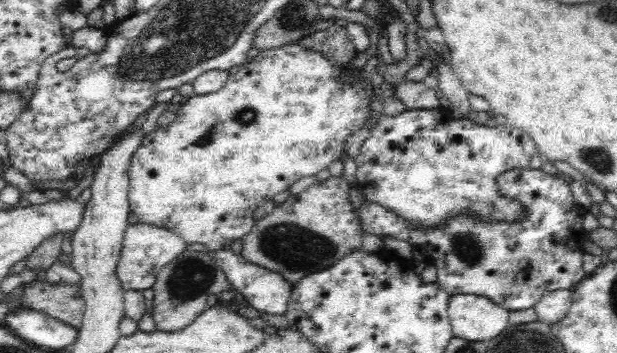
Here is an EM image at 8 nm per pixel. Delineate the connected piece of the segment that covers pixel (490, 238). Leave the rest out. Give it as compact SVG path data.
M514 169L500 175L497 189L503 197L517 197L525 209L526 218L520 222L499 223L475 220L473 216L457 216L432 230L413 230L399 216L381 206L367 201L360 208L362 229L382 238L385 235L408 241L411 246L421 246L426 251L428 262L437 268L438 283L451 297L456 294L472 294L487 297L507 312L530 309L547 293L558 290L573 290L586 277L582 269L585 255L582 241L585 231L582 217L585 210L577 206L571 194L569 183L542 169Z

